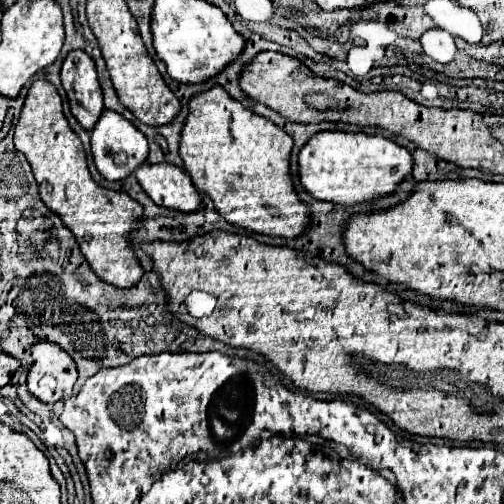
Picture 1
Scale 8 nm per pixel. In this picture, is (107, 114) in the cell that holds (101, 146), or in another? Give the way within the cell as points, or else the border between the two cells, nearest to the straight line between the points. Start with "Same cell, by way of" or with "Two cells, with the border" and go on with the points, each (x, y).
Same cell, by way of (103, 130)

